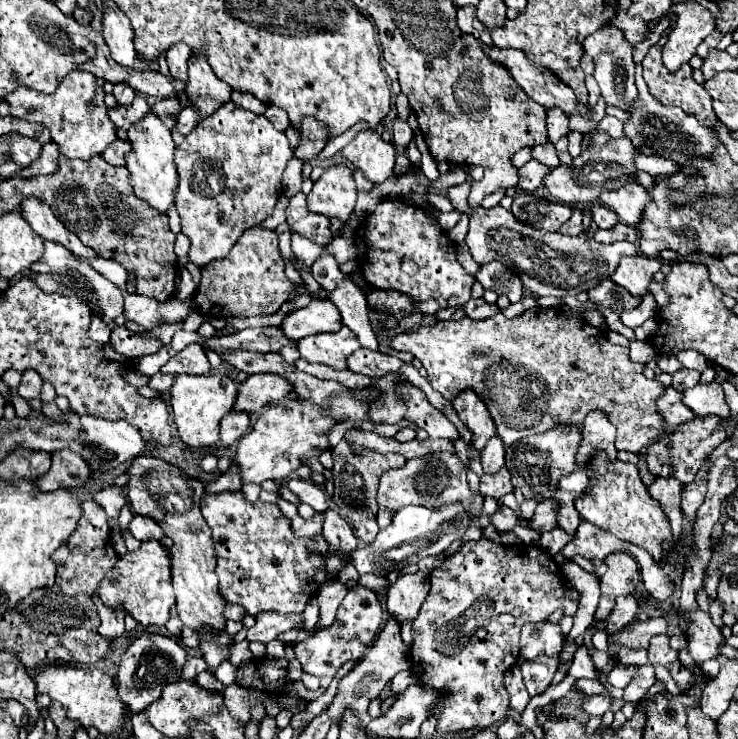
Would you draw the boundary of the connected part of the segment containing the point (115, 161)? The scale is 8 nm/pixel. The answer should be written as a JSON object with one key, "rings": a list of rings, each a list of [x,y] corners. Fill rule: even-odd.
{"rings":[[[115,140],[107,146],[107,150],[101,154],[105,162],[109,162],[111,166],[123,166],[123,160],[125,160],[125,154],[127,154],[127,148],[131,148],[131,144],[127,144],[125,140]]]}

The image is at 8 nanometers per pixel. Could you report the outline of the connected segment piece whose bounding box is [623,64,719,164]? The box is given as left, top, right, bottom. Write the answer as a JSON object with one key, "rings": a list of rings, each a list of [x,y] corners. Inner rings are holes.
{"rings":[[[641,64],[635,68],[635,86],[639,90],[639,96],[631,102],[629,114],[631,118],[623,122],[623,134],[625,138],[631,140],[631,144],[641,152],[641,154],[655,154],[669,158],[677,164],[683,164],[691,160],[691,156],[709,156],[715,148],[715,142],[719,142],[717,134],[713,128],[701,126],[695,116],[685,114],[677,106],[663,106],[659,104],[651,94],[649,88],[641,76]]]}

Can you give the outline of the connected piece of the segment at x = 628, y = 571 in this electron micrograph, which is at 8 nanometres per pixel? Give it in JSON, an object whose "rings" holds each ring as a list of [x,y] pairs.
{"rings":[[[615,552],[607,556],[605,564],[607,572],[599,578],[601,600],[595,612],[597,620],[605,620],[611,614],[611,608],[615,606],[615,598],[633,594],[641,582],[635,558],[625,552]]]}

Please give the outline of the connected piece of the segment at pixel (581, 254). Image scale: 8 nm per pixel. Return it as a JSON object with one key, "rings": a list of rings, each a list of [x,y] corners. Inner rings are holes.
{"rings":[[[463,182],[459,186],[451,186],[447,190],[447,198],[453,204],[457,212],[463,212],[469,216],[469,232],[467,232],[467,246],[471,256],[479,262],[503,262],[509,268],[517,272],[521,278],[523,288],[533,292],[535,298],[543,296],[577,296],[583,290],[593,288],[601,280],[609,278],[611,272],[615,272],[615,264],[623,256],[633,256],[639,254],[635,244],[627,242],[615,242],[615,244],[601,244],[593,240],[591,230],[581,232],[579,236],[563,236],[557,232],[547,232],[547,230],[535,230],[527,224],[521,224],[509,210],[495,206],[495,208],[471,208],[467,198],[469,198],[469,184]],[[591,264],[599,264],[599,268],[591,268]]]}

